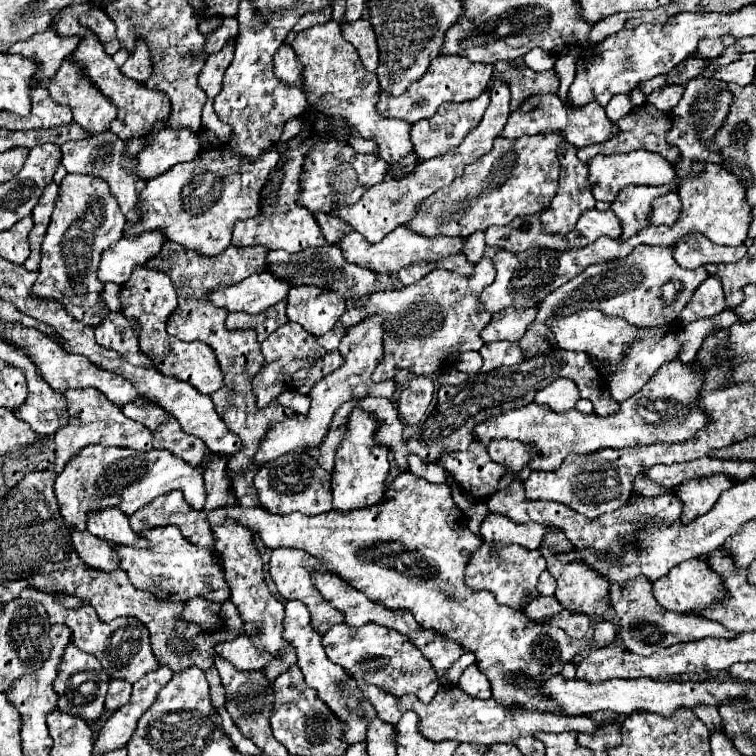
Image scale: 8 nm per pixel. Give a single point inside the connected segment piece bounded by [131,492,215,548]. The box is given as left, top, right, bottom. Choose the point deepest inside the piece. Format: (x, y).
(170, 509)

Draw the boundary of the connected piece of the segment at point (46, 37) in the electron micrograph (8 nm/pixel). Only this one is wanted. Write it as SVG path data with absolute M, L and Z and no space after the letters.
M47 28L45 32L39 32L37 36L31 36L29 40L23 40L23 42L17 42L9 48L11 54L21 54L29 60L35 60L41 64L41 68L37 70L37 76L39 78L51 78L61 60L71 54L77 44L81 42L79 36L57 36L55 28Z

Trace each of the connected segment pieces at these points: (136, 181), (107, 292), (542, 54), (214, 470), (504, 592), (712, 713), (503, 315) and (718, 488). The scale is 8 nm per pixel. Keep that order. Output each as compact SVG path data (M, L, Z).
M103 132L103 134L97 134L97 136L89 136L89 138L85 138L85 140L77 140L77 142L63 144L63 146L61 146L61 152L63 152L63 160L61 160L61 162L63 162L63 166L65 166L65 170L67 170L69 174L101 176L101 180L105 180L105 182L109 184L111 194L117 198L119 208L121 208L121 212L123 212L127 224L131 224L131 222L141 220L141 214L137 212L137 200L139 200L141 190L145 188L145 180L127 174L127 172L119 166L119 156L121 156L123 152L135 154L139 148L141 148L141 144L137 144L137 140L127 146L127 144L121 142L115 134Z
M105 284L105 288L103 288L103 300L111 312L119 312L119 308L121 308L119 292L121 292L119 284Z
M533 48L533 52L527 52L523 56L523 62L527 68L535 70L535 72L545 72L551 70L555 64L557 56L553 56L553 52L545 52L543 48Z
M211 452L205 454L207 458L207 468L203 472L203 478L205 478L205 490L207 490L207 502L205 502L205 512L209 510L215 510L219 506L231 506L235 504L237 500L233 496L229 496L227 492L227 480L225 480L225 466L227 466L227 460L225 456L219 458Z
M483 544L469 560L465 582L471 588L493 592L497 602L503 606L509 606L513 610L523 610L529 604L529 600L539 596L535 586L543 570L545 570L545 558L537 550L527 550L521 548L519 544L509 544L499 552L491 552L489 544Z
M697 706L697 708L693 708L693 712L695 712L695 716L699 718L699 720L703 720L703 724L711 730L711 732L715 732L715 730L721 730L721 718L719 718L719 712L717 712L717 708L713 708L713 706Z
M505 308L497 314L493 314L491 322L481 330L483 342L495 342L495 340L509 340L517 342L527 326L535 320L537 308Z
M723 474L715 476L703 476L695 480L687 480L685 484L679 484L675 488L675 494L683 500L683 512L681 522L689 524L691 520L703 516L713 508L719 494L733 486L733 480L729 480Z

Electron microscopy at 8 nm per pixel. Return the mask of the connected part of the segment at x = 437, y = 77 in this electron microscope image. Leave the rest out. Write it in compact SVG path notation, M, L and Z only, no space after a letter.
M437 56L421 80L413 82L401 96L393 96L385 90L377 94L377 112L385 118L399 118L409 124L417 120L431 118L443 102L465 102L477 98L487 90L493 66L491 64L473 64L461 56Z

